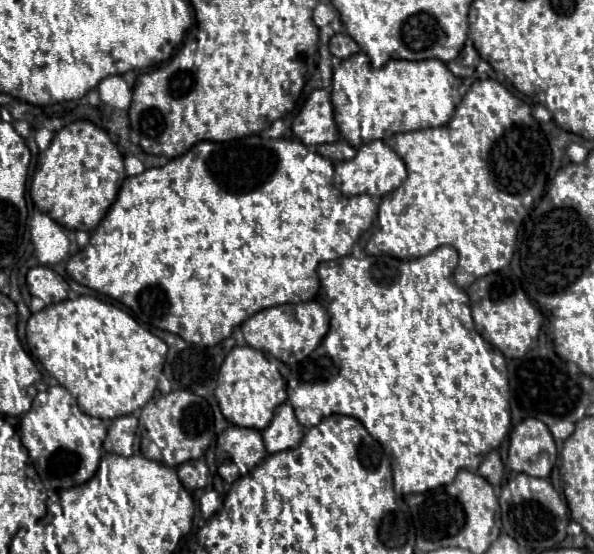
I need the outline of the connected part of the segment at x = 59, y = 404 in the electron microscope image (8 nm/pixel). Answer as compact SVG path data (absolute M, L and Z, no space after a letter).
M52 386L36 394L32 408L24 414L19 426L21 443L26 446L46 490L68 490L88 482L96 474L106 428L104 420L84 414L64 386Z

